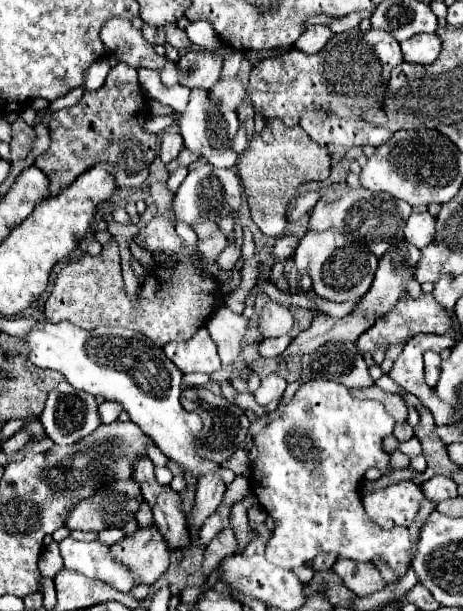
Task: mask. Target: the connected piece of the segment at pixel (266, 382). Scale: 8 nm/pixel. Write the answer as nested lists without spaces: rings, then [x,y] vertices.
[[[270,372],[270,374],[262,376],[260,388],[254,392],[254,396],[256,396],[256,402],[260,406],[266,406],[268,402],[272,402],[276,398],[282,398],[284,390],[286,390],[286,380],[280,374]]]

